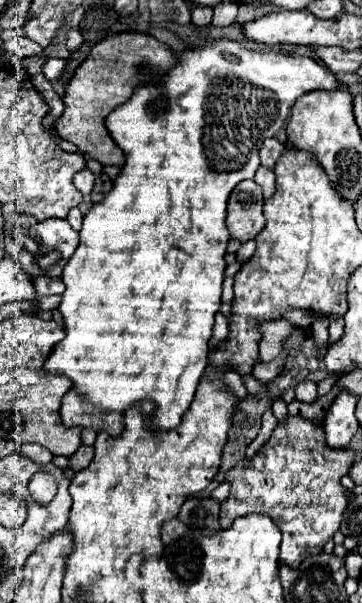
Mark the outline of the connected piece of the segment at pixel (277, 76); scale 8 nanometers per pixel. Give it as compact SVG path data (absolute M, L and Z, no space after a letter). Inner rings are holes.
M218 40L218 42L208 42L202 48L190 46L186 52L180 54L178 66L170 70L166 76L166 82L162 88L158 86L142 86L134 92L134 98L118 106L110 116L106 118L106 128L114 142L124 150L126 164L120 170L120 176L114 180L114 188L106 194L106 198L100 204L94 204L90 212L84 216L84 226L80 230L80 246L72 254L70 262L64 266L62 282L66 284L66 292L62 294L62 302L58 310L62 312L64 318L64 332L66 336L62 342L58 342L50 356L44 362L44 370L50 374L60 374L72 380L72 390L78 392L88 404L108 410L108 412L126 412L134 408L140 402L152 402L154 410L148 416L148 424L152 432L160 432L162 428L176 428L182 422L184 412L190 408L196 386L200 382L200 376L204 374L208 366L206 350L208 350L208 340L212 336L212 326L214 326L214 316L220 310L220 296L222 296L222 280L224 280L224 252L230 240L230 234L226 230L226 202L232 192L232 188L248 178L254 178L256 168L260 166L260 156L258 150L262 142L270 136L274 136L288 120L290 110L294 102L314 90L338 90L342 88L342 82L324 66L318 64L314 58L308 56L298 56L298 54L282 54L282 52L272 52L272 50L248 50L238 42L232 40ZM158 92L164 94L164 104L166 110L160 116L154 116L150 112L150 106L158 102Z

